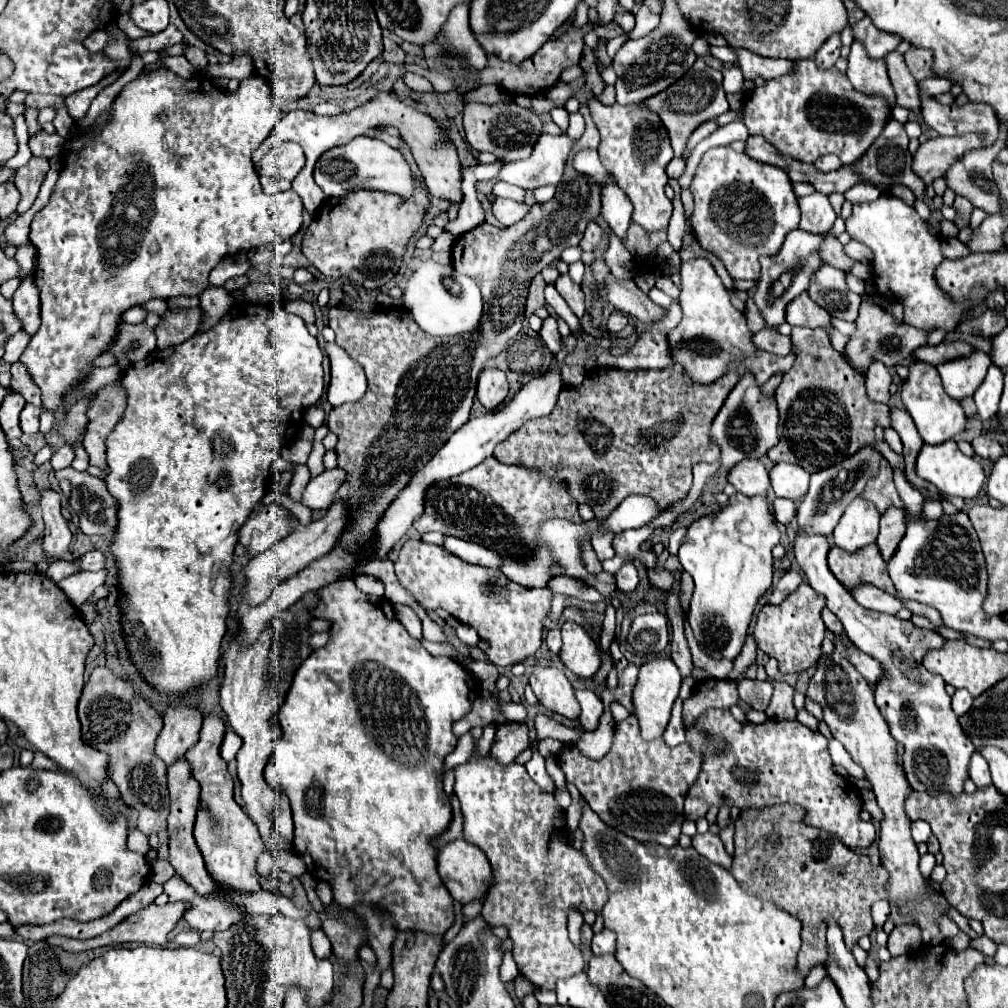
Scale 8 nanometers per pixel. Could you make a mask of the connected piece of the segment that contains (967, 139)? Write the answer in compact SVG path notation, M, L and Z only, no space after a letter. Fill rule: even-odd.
M952 136L952 138L932 138L920 144L918 152L914 154L912 170L914 174L926 184L932 186L936 178L942 178L946 168L956 162L966 150L982 148L982 138L974 136Z

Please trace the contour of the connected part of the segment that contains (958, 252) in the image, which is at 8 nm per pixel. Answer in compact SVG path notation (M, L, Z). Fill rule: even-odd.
M942 238L942 254L944 258L962 258L968 254L968 250L956 238Z

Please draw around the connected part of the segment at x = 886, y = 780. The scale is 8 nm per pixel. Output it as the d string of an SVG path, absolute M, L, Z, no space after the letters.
M834 640L836 648L832 656L822 658L816 664L816 672L808 686L808 696L816 700L824 710L824 722L828 724L830 732L838 742L844 744L852 760L864 770L866 780L872 786L876 802L884 814L880 822L880 858L886 870L890 872L888 892L890 900L894 900L904 916L910 916L922 930L922 938L926 944L940 944L944 938L938 930L936 920L944 916L942 906L944 898L936 898L936 894L928 894L928 882L918 870L920 854L916 850L916 842L910 836L910 818L906 816L904 802L910 794L910 784L904 776L904 770L898 766L896 754L896 740L890 736L888 724L882 718L876 702L874 692L868 682L856 672L856 668L844 658L844 648Z

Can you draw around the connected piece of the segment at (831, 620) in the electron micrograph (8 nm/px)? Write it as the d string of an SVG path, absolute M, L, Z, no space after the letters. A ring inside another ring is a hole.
M824 608L822 610L822 620L824 620L824 624L826 624L826 628L832 632L832 634L842 634L844 632L844 628L842 628L842 622L828 610L828 608Z

